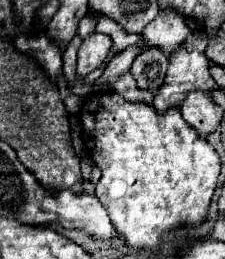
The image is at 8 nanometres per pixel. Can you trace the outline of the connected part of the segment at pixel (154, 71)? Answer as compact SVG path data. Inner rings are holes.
M150 48L136 56L132 64L132 74L136 76L138 88L156 92L166 78L166 68L168 68L166 54L158 48Z

